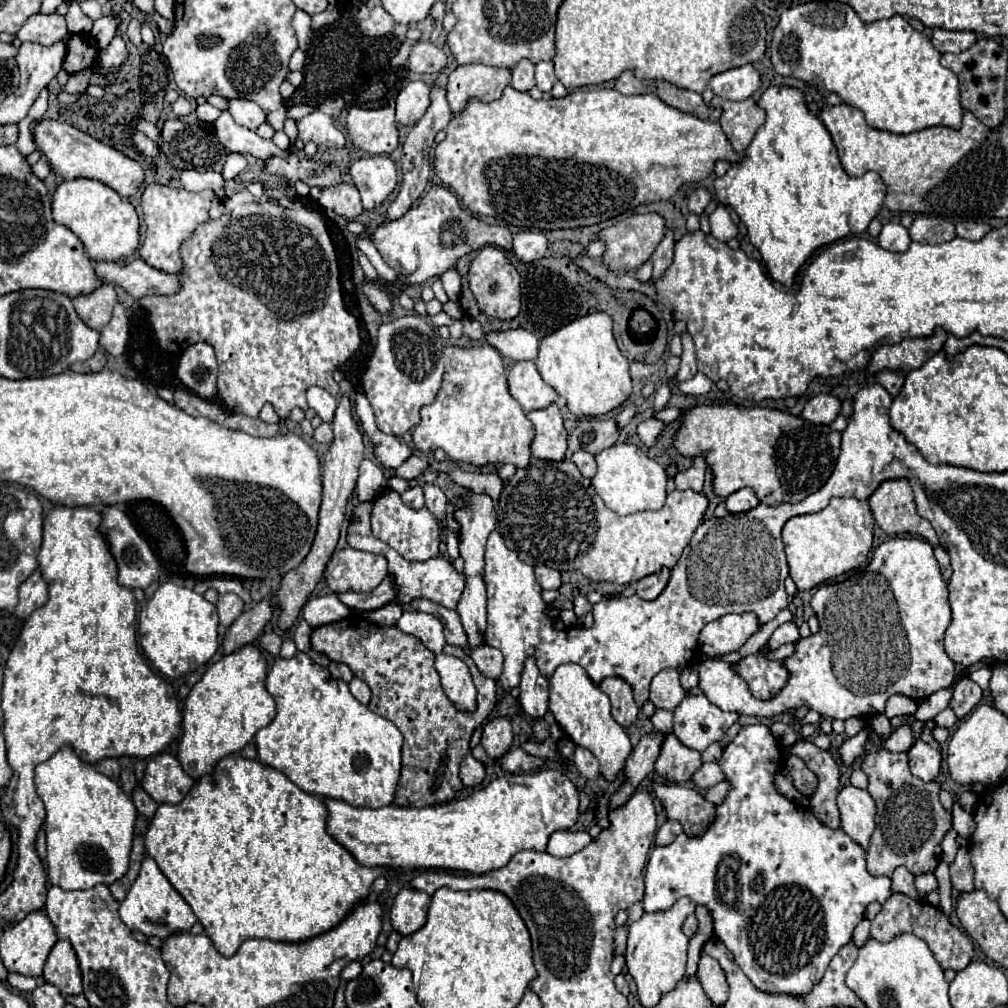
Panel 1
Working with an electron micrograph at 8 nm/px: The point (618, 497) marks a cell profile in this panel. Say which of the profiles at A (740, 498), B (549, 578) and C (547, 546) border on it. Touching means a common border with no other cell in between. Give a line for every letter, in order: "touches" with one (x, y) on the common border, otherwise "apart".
A: apart
B: apart
C: touches (616, 511)

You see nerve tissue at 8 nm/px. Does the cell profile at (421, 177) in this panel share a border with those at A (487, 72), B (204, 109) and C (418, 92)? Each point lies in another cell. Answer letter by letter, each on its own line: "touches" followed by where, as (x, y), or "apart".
A: touches (448, 101)
B: apart
C: touches (425, 110)

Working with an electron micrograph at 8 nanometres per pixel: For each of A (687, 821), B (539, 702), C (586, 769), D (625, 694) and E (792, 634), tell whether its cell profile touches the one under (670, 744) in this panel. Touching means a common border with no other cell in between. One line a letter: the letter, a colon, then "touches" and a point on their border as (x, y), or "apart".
A: touches (680, 782)
B: apart
C: apart
D: apart
E: apart

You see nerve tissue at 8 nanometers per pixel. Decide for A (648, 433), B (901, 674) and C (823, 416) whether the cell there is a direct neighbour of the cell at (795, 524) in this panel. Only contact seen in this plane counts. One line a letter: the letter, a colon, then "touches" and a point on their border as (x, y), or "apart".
A: apart
B: touches (826, 581)
C: apart

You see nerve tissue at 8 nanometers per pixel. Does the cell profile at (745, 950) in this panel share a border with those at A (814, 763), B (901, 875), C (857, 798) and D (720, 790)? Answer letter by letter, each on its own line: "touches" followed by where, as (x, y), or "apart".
A: touches (821, 822)
B: touches (890, 885)
C: touches (853, 839)
D: touches (727, 792)

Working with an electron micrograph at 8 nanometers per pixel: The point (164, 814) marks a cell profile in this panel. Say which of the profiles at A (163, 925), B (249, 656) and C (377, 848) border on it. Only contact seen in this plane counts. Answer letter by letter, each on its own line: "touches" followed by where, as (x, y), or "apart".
A: touches (173, 885)
B: touches (215, 764)
C: touches (347, 849)

